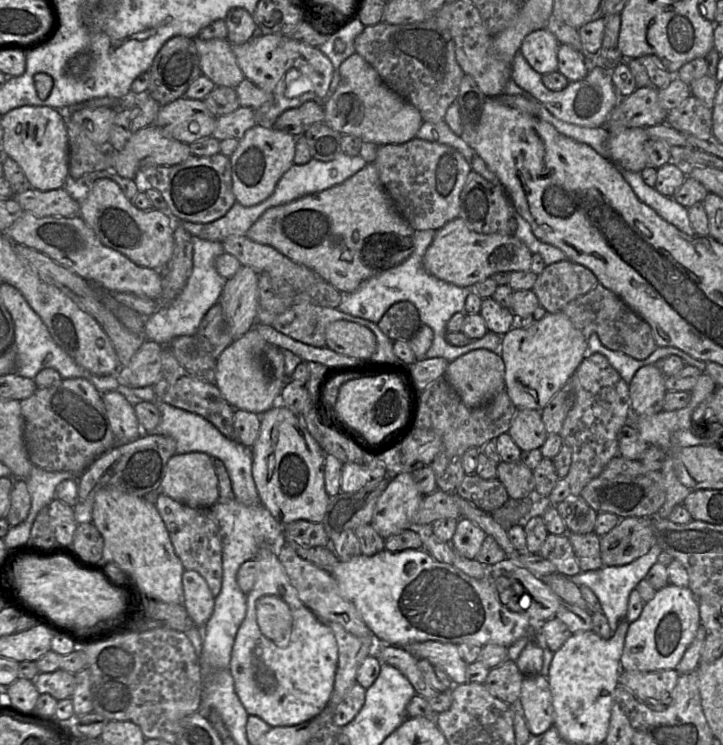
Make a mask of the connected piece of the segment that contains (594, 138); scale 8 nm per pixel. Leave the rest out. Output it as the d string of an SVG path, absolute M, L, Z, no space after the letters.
M543 105L540 106L537 117L550 123L559 133L590 146L598 154L609 159L606 147L609 131L606 127L588 128L564 122L553 116Z

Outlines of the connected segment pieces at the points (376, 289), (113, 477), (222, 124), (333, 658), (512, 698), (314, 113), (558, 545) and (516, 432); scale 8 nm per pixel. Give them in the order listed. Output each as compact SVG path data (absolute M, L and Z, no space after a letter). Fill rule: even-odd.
M416 230L414 235L414 250L400 265L365 280L354 292L343 293L338 309L349 315L360 317L377 324L385 312L396 302L409 301L417 308L422 324L433 330L433 342L425 358L441 357L452 362L458 357L476 349L487 349L494 352L498 345L502 345L503 336L488 331L482 338L472 340L465 346L453 346L446 340L446 325L457 312L464 312L466 298L472 288L459 287L445 282L429 274L423 267L423 257L430 246L436 230Z
M142 433L128 442L119 442L94 459L79 475L77 502L73 507L76 523L92 522L92 509L96 493L101 489L117 490L143 497L149 492L160 492L160 484L169 459L176 454L176 442L172 437Z
M239 107L235 111L218 116L212 137L219 141L235 138L241 139L245 132L257 125L255 112L249 107Z
M261 545L253 558L257 563L257 576L252 590L246 594L246 615L237 631L229 665L235 692L248 715L261 718L271 727L297 725L319 715L332 695L338 665L338 646L333 631L301 602L277 556L278 545ZM265 595L282 599L290 608L292 626L289 644L286 647L278 647L259 629L256 601Z
M507 658L500 665L490 669L484 686L492 696L514 705L520 700L523 678L524 675L516 662Z
M307 101L298 108L284 111L274 122L273 128L291 134L303 135L315 123L323 123L325 112L320 101Z
M548 534L538 555L550 561L560 573L572 577L581 572L571 542L566 535Z
M517 409L507 433L521 451L541 448L548 436L541 411L531 409Z

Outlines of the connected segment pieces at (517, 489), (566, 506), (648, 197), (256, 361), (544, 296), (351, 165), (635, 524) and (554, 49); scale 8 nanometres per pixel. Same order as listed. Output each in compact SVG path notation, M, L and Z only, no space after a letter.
M501 462L497 465L497 479L504 485L510 499L531 497L535 492L533 471L518 462Z
M579 496L568 497L556 505L567 532L588 534L594 532L598 513Z
M619 170L641 202L652 208L661 218L680 231L689 236L695 235L688 217L688 208L676 202L672 197L664 196L654 187L645 184L641 172Z
M255 329L235 339L216 359L215 385L234 408L263 414L279 402L279 395L286 383L269 374L262 360L263 349L268 343Z
M569 259L547 265L532 288L547 313L557 313L572 300L588 293L598 283L588 268Z
M344 152L339 154L337 158L328 162L311 158L311 160L306 164L293 164L280 178L273 193L264 200L273 204L266 207L259 213L264 213L271 207L284 205L305 195L317 193L338 185L363 169L367 164L367 161L361 155L349 156Z
M627 517L607 534L600 536L600 555L603 566L623 566L648 553L655 544L655 536L651 525L652 517Z
M544 28L527 35L520 52L536 72L545 75L558 71L559 46L556 36Z

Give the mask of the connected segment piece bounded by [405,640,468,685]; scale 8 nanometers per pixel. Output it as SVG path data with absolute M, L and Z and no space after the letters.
M437 641L413 642L405 648L419 659L441 667L454 685L466 683L467 663L461 658L458 645Z

